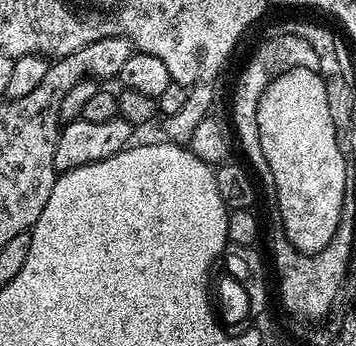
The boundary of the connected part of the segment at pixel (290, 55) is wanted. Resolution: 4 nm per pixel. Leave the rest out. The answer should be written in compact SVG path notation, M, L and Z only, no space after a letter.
M272 35L270 39L265 41L248 58L247 65L240 70L239 77L235 80L235 93L231 96L231 120L229 119L234 139L237 141L238 147L239 144L243 147L243 152L247 155L246 163L253 169L262 191L264 188L267 194L274 193L275 187L273 186L273 173L265 160L265 154L261 154L261 134L257 130L257 106L261 102L261 94L265 94L265 90L269 86L269 82L273 82L273 78L277 78L289 70L294 68L308 68L314 72L319 70L316 51L303 38L297 35Z

